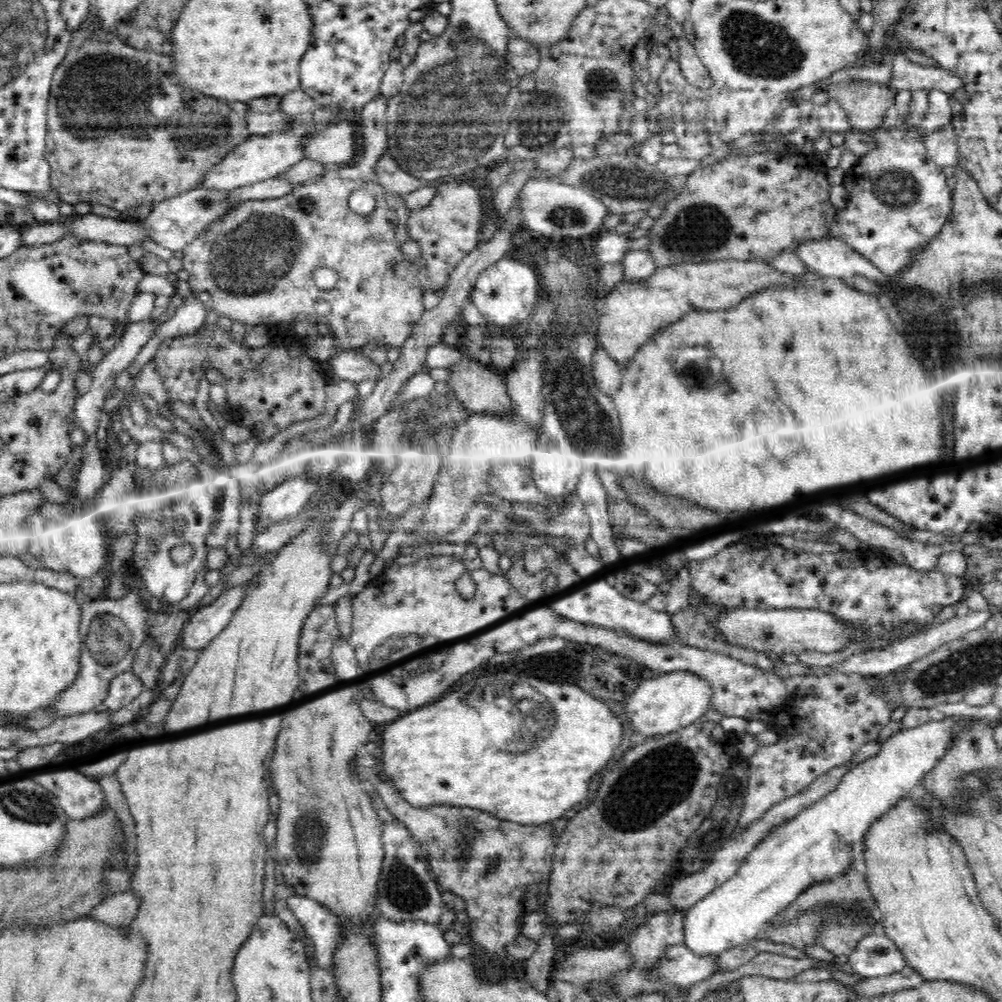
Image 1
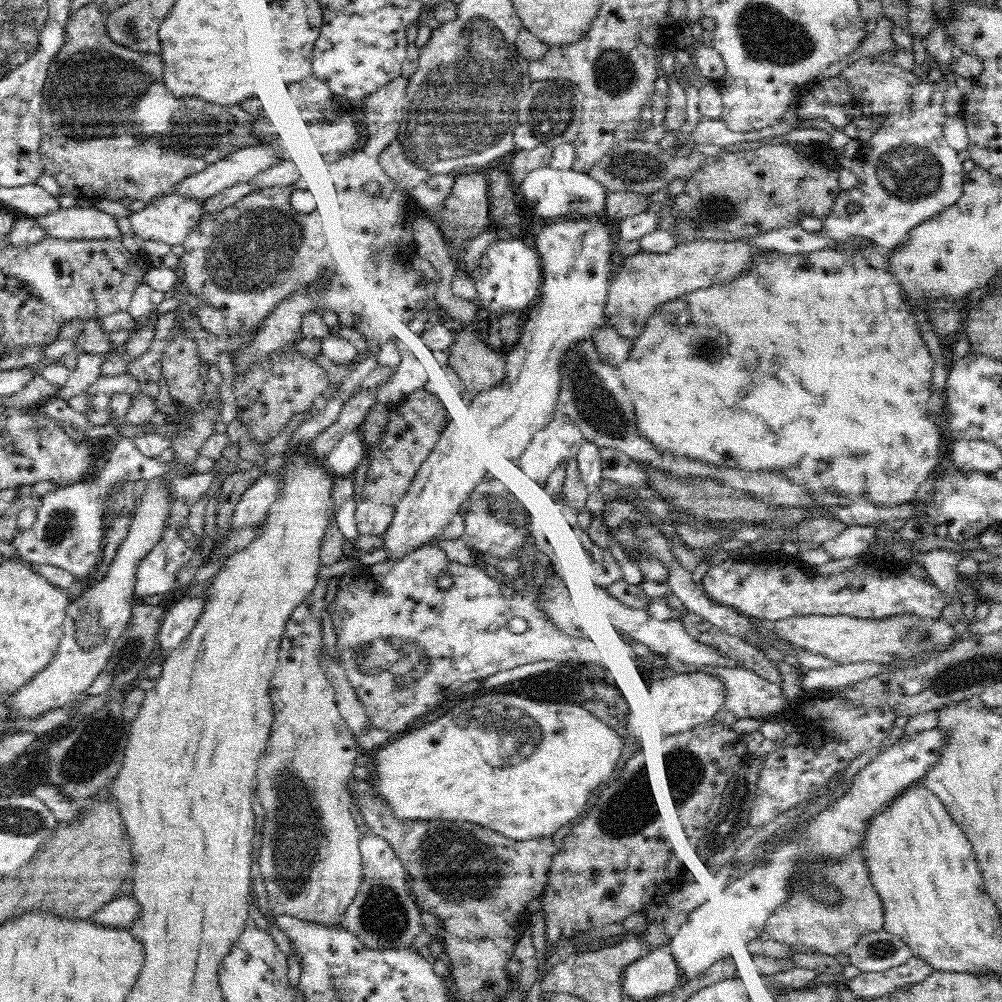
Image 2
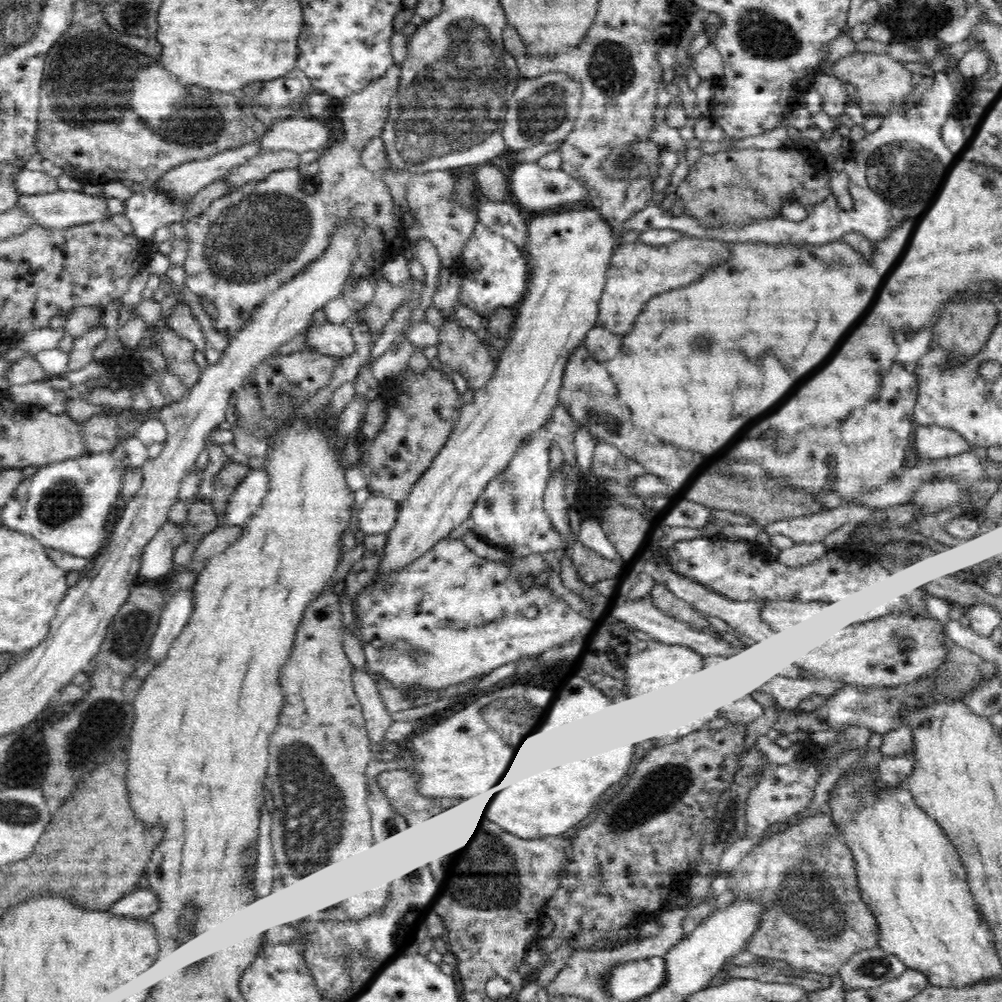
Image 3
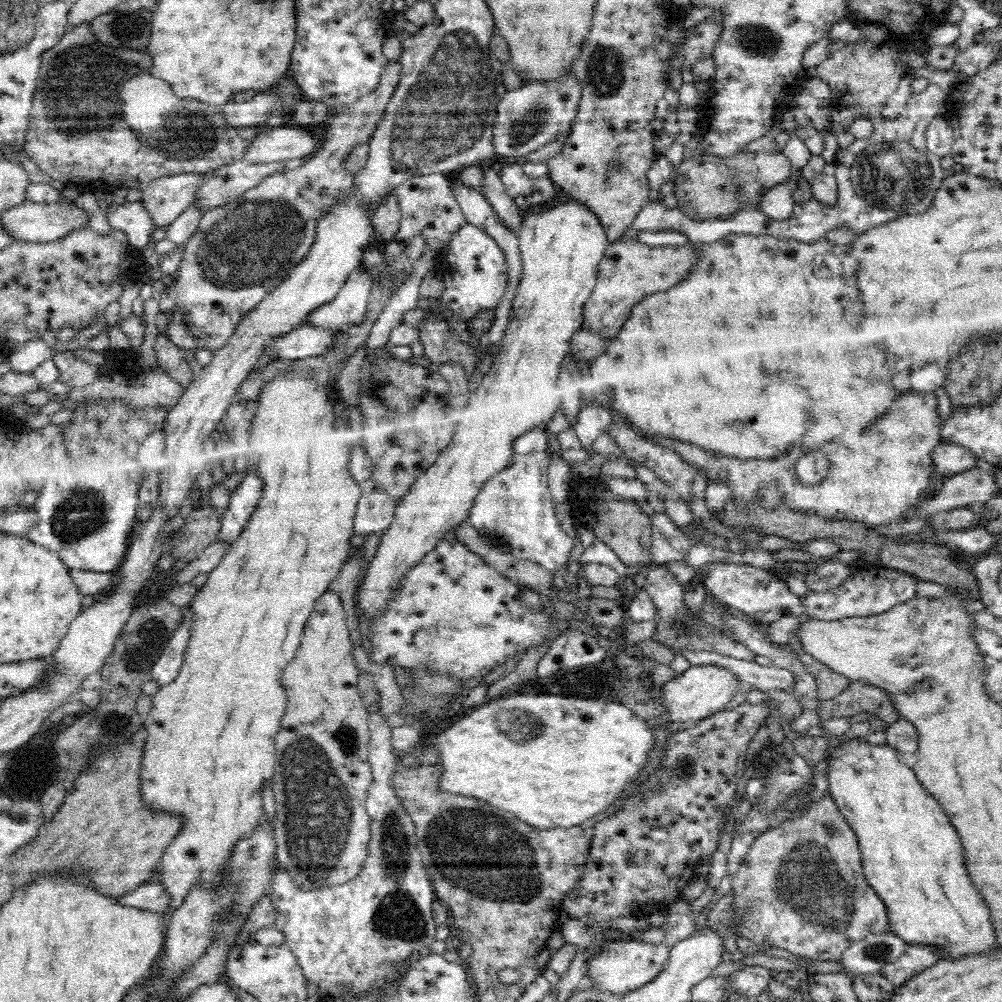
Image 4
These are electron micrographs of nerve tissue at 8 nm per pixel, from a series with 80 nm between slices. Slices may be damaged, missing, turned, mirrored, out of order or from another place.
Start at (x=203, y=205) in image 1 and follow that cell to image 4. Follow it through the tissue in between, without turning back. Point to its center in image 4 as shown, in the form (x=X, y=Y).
(x=133, y=217)

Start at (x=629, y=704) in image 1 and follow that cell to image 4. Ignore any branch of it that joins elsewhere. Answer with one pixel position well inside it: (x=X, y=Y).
(x=700, y=691)

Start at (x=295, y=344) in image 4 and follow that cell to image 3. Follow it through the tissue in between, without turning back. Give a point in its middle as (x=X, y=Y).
(x=336, y=340)

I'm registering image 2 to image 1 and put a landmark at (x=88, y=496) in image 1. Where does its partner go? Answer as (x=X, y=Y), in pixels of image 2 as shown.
(x=90, y=489)

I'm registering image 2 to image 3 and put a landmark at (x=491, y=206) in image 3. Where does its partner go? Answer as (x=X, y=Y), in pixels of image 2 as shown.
(x=497, y=207)

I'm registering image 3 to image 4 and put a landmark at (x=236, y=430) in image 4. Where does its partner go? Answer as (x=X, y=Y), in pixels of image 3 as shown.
(x=243, y=422)

